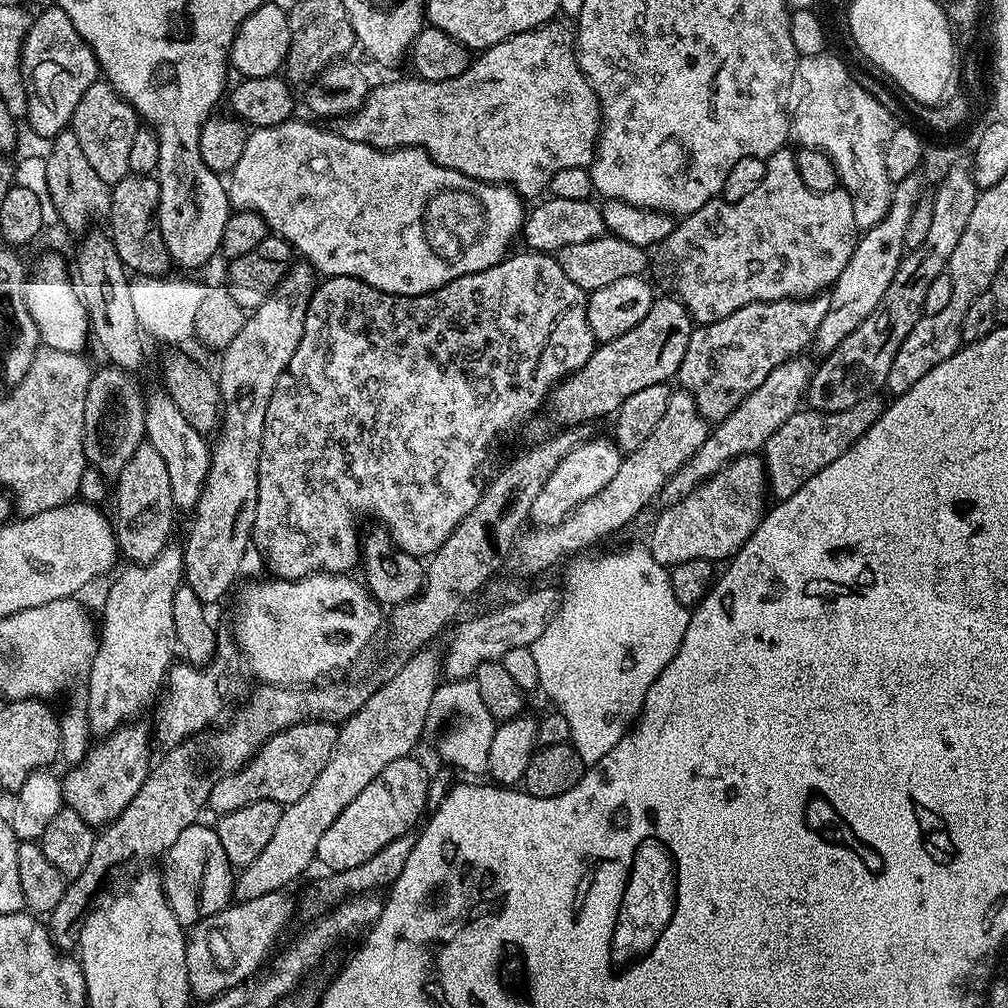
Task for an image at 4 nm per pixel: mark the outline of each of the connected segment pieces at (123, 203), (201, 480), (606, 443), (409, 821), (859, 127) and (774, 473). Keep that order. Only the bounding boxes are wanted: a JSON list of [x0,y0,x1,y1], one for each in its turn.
[[110,175,170,276],[142,390,212,509],[528,436,622,528],[316,756,430,873],[790,56,898,229],[762,395,882,501]]

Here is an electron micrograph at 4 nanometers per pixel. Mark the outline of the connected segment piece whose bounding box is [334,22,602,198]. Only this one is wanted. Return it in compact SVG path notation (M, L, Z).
M549 22L541 28L531 28L528 32L519 32L510 38L506 38L501 44L495 44L492 48L483 49L480 56L469 63L468 69L458 78L449 80L392 80L389 84L380 84L369 91L368 97L362 102L357 112L348 116L341 116L335 121L334 131L342 138L350 138L350 142L362 142L366 146L375 148L420 148L436 164L446 166L450 170L458 170L475 180L481 180L487 184L506 184L509 188L518 193L522 198L528 196L539 197L540 191L547 189L555 175L559 171L567 170L570 167L582 167L587 169L594 159L596 142L600 138L600 125L602 117L600 114L600 99L594 94L586 74L582 74L580 63L576 61L576 42L573 29L567 28L561 22Z

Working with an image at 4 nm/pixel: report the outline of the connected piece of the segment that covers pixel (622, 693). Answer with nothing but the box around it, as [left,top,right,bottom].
[531,547,690,766]

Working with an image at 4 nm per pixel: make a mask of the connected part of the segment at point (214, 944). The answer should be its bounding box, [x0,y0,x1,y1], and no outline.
[186,891,292,1001]

